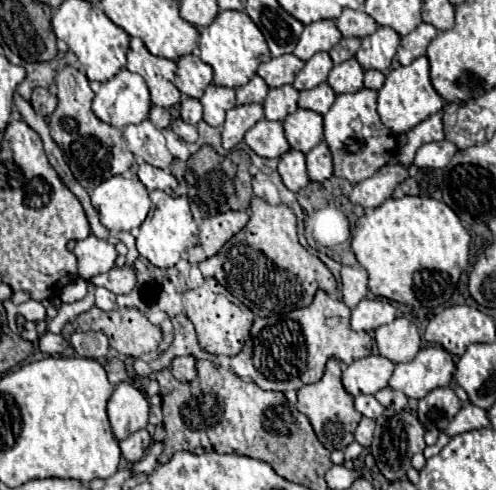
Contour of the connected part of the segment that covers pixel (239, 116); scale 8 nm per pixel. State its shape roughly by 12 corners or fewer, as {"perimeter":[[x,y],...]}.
{"perimeter":[[261,104],[235,106],[221,128],[231,150],[263,118]]}

